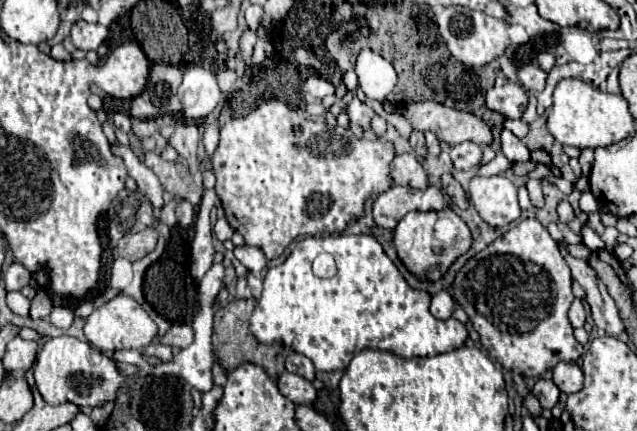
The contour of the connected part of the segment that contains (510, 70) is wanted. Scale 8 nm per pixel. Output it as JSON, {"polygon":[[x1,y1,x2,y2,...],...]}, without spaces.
{"polygon":[[501,56,500,62,502,62,501,70,506,75,506,77,509,80,514,81,515,83,521,85,517,78,517,68,514,66,514,64,512,64,511,59,508,56]]}

